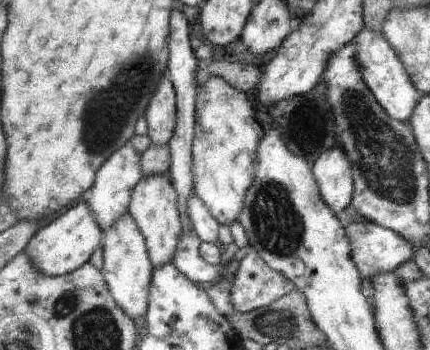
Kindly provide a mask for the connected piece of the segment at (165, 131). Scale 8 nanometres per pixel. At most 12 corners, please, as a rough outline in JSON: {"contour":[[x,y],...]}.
{"contour":[[166,75],[147,107],[147,136],[168,146],[177,126],[177,93]]}

